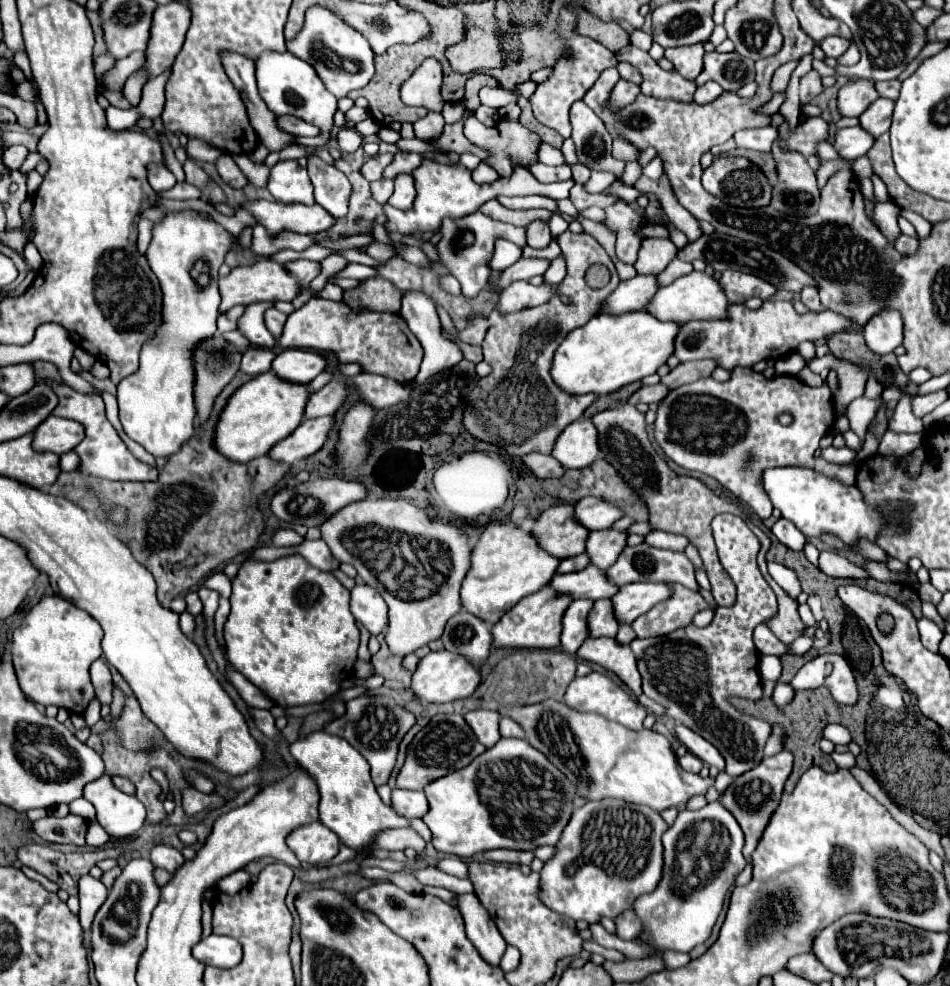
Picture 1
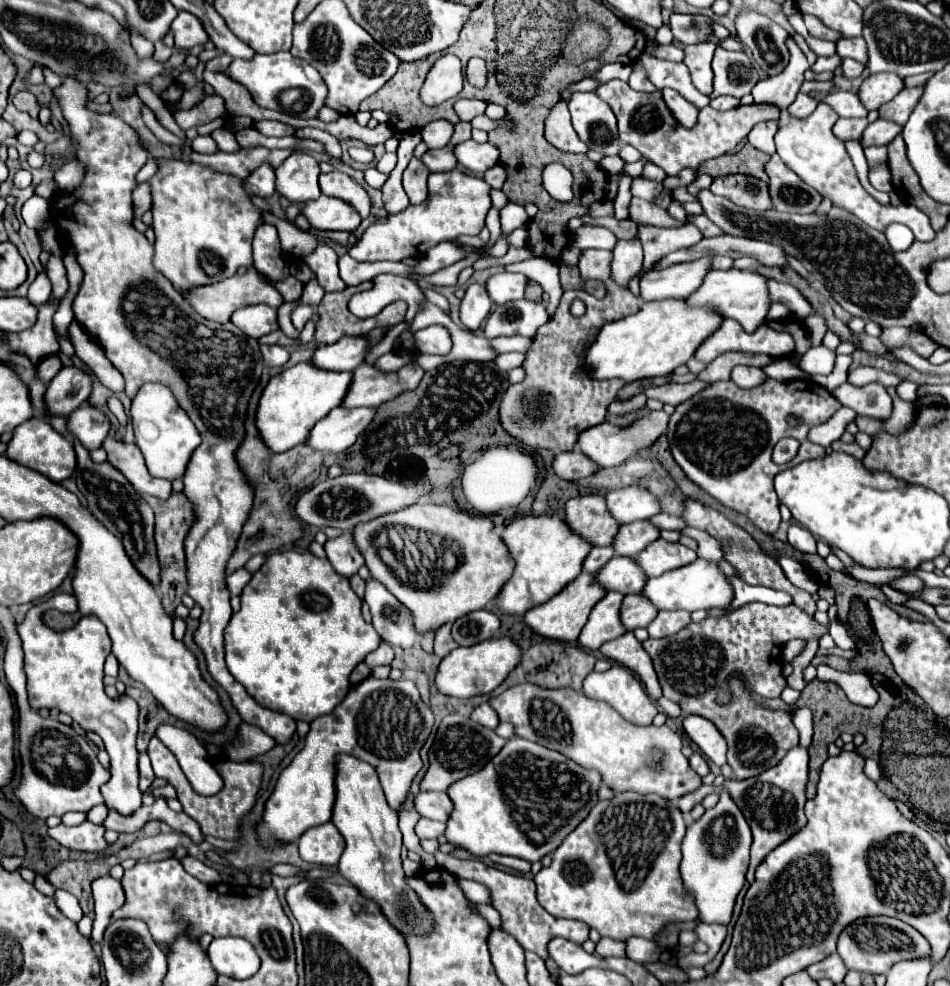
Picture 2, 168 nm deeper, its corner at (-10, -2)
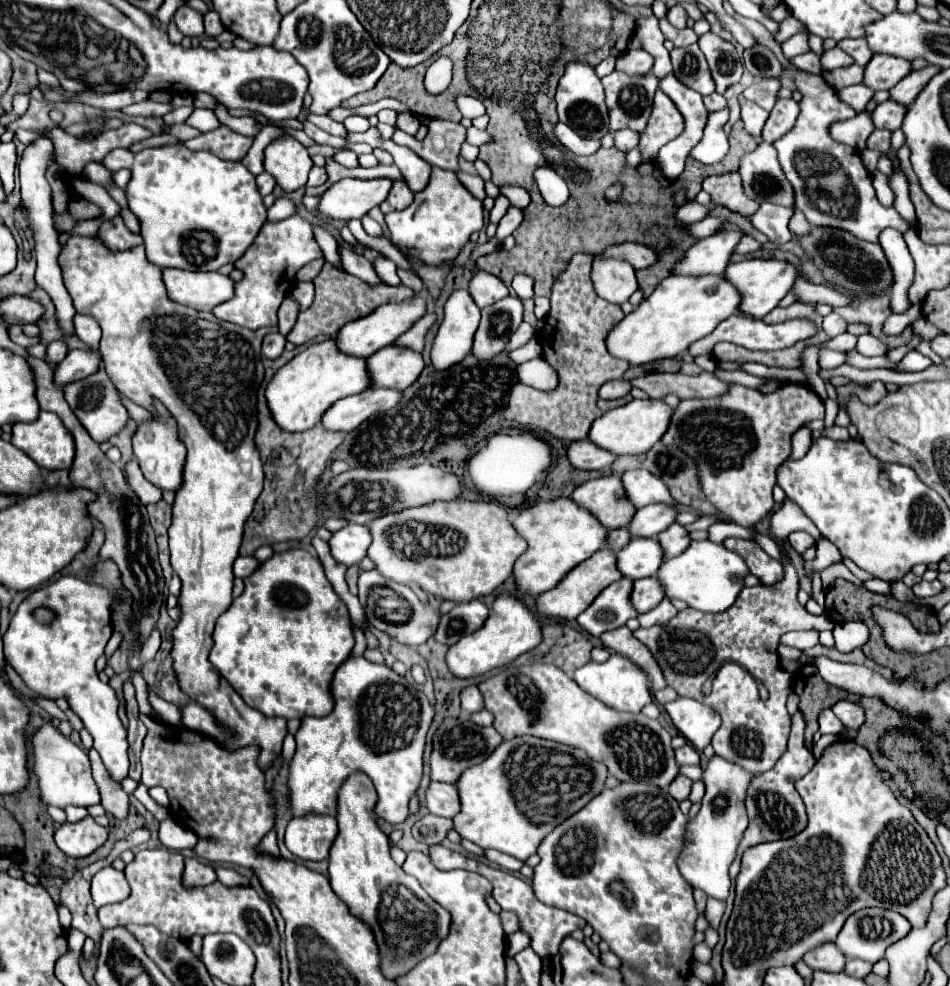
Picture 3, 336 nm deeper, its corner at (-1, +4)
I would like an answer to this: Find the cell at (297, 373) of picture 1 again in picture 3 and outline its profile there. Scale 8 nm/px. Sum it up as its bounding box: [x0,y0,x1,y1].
[335,298,425,358]

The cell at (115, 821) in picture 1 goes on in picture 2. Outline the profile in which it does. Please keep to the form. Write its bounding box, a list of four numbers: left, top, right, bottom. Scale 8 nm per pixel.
[16,594,142,816]

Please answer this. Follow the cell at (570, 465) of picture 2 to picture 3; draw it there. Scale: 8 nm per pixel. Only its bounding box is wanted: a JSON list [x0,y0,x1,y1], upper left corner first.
[567,440,615,470]

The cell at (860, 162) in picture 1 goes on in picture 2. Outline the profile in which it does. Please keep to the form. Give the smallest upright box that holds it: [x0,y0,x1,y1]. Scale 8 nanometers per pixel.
[864,146,887,168]

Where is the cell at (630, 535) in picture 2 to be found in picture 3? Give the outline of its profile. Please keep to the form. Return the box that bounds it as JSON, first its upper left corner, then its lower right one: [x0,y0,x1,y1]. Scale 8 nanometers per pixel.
[627,504,675,538]

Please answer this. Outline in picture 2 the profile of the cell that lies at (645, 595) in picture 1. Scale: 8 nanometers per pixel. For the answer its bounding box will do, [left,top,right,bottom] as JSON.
[642,558,734,610]

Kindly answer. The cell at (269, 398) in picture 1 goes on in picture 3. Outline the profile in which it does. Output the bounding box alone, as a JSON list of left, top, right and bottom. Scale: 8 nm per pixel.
[265,340,369,432]

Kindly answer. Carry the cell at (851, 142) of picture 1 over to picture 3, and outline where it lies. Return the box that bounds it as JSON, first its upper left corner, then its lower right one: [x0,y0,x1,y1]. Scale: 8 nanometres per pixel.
[873,100,905,130]

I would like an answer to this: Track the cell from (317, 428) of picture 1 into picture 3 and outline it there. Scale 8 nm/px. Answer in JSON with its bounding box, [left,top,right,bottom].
[319,388,401,432]

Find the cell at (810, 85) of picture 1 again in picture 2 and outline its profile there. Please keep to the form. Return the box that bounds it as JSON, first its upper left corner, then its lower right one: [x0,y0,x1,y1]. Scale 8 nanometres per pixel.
[786,94,818,118]

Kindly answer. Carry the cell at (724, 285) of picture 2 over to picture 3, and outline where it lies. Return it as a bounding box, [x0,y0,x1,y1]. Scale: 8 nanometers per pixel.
[721,260,797,320]

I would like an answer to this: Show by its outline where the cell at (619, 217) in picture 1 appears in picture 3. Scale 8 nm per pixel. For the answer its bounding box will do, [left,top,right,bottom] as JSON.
[591,256,637,304]

